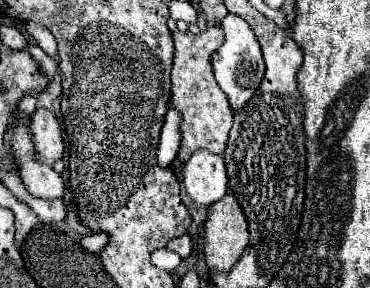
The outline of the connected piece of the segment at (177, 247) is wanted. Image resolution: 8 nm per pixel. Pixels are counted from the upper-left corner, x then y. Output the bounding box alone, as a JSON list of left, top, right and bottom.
[167,234,191,260]

